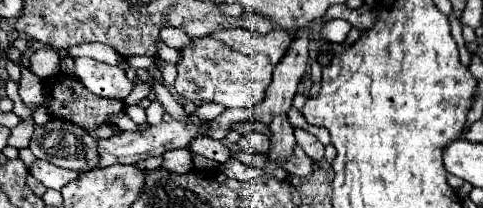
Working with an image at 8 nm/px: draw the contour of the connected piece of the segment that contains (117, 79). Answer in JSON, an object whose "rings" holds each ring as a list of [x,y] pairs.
{"rings":[[[74,58],[76,70],[74,76],[94,94],[102,98],[120,98],[124,100],[132,88],[134,82],[126,78],[126,72],[118,66],[108,66],[102,62],[96,62],[92,58]]]}

